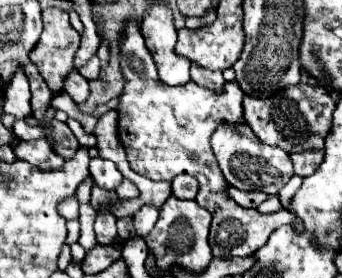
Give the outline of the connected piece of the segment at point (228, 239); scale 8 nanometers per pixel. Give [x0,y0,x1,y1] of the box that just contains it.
[118,22,300,258]

